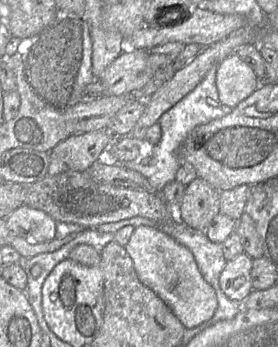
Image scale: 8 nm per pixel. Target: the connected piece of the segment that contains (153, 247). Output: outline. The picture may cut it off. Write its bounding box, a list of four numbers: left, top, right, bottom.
[125,226,218,329]

